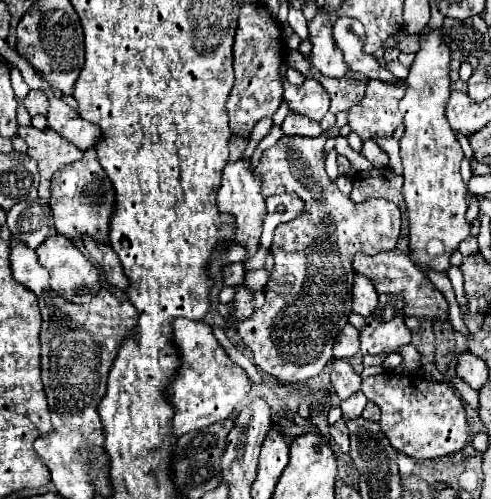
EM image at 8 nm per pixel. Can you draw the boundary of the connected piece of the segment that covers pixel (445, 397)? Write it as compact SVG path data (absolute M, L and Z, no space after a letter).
M383 373L363 379L361 385L367 399L381 409L381 429L389 443L403 455L427 461L453 455L471 443L469 419L461 397L445 381L427 381L421 375L397 375Z

